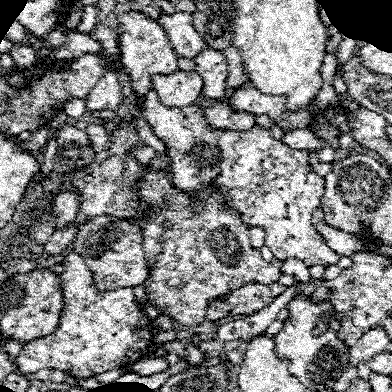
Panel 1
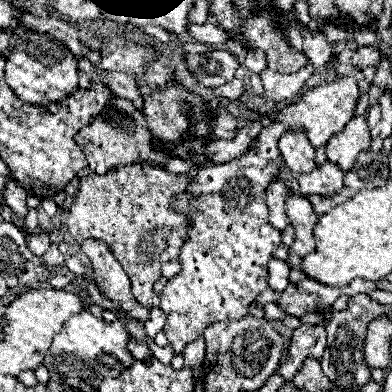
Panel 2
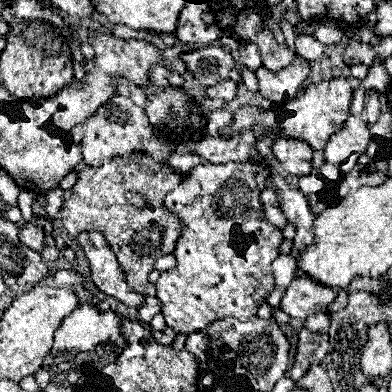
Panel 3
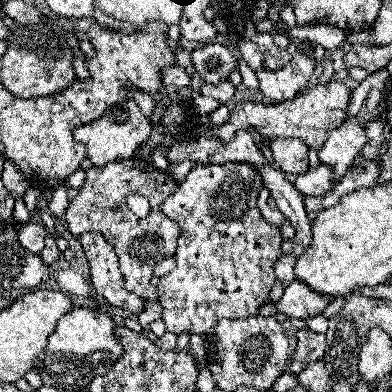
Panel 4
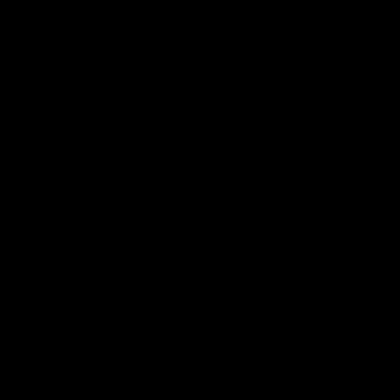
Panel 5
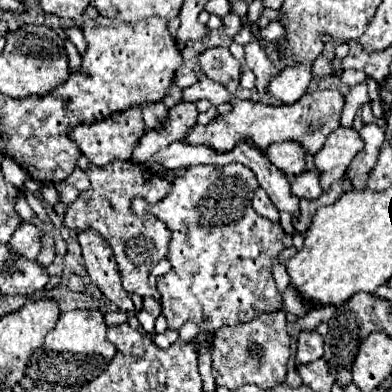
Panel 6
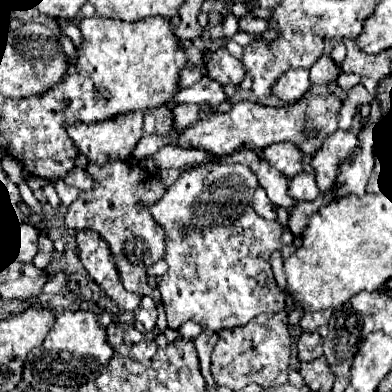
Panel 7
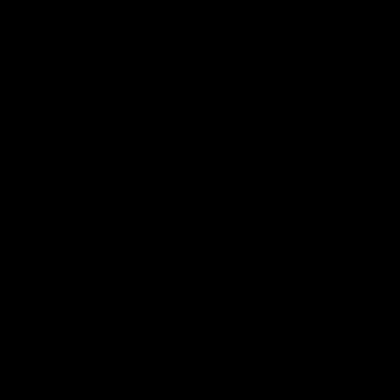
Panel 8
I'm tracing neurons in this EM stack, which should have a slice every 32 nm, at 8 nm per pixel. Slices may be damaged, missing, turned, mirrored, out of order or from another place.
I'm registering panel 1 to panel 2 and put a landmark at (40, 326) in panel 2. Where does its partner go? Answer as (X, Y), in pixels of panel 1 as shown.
(277, 385)

